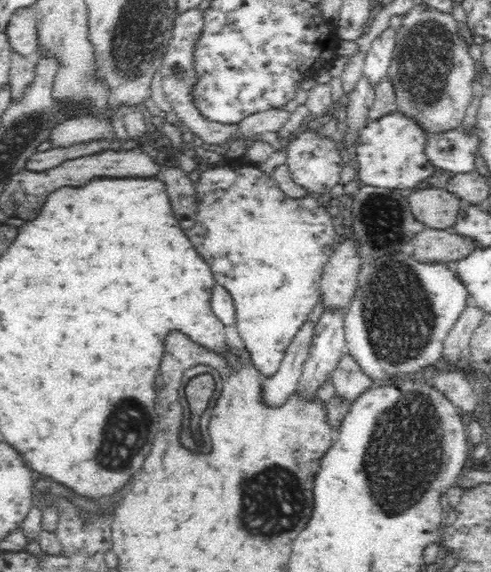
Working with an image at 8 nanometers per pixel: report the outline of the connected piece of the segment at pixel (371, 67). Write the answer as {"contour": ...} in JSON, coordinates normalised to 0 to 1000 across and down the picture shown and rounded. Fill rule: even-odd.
{"contour":[[[788,47],[768,66],[756,73],[745,94],[739,126],[752,145],[764,150],[780,138],[790,136],[792,115],[800,105],[809,54]]]}

